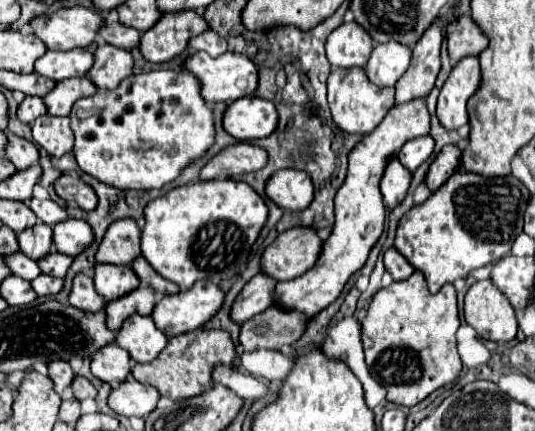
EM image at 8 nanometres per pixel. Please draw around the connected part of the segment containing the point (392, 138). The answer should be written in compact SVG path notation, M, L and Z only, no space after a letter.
M415 99L415 103L405 103L403 107L393 107L389 115L365 135L349 155L349 173L341 189L335 197L335 225L329 239L323 245L323 255L319 261L303 275L277 283L275 297L277 303L285 309L297 309L309 317L315 317L319 311L329 307L343 291L353 273L357 273L373 245L379 241L385 223L385 203L381 199L379 181L387 163L401 151L401 147L417 137L429 133L429 111L423 99Z

